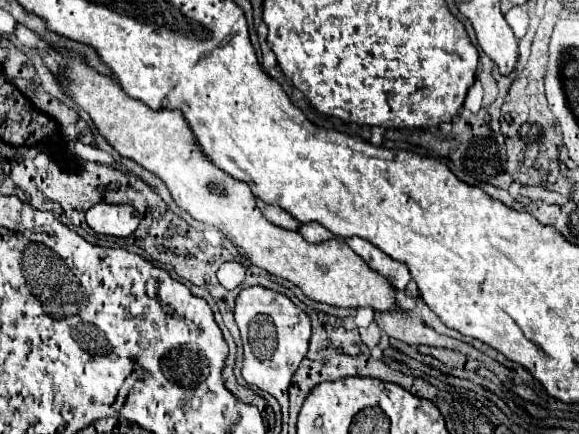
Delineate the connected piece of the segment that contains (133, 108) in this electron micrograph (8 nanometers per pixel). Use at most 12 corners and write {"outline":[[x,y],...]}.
{"outline":[[81,57],[65,93],[121,157],[161,177],[251,265],[317,303],[391,311],[397,289],[345,243],[263,219],[247,183]]}

